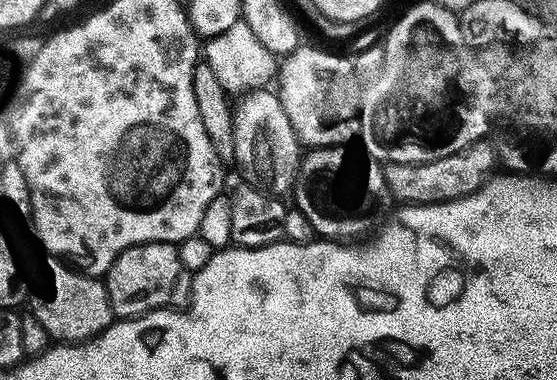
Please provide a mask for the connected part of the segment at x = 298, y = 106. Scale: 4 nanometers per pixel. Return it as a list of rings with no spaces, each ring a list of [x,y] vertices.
[[[302,46],[293,56],[283,61],[278,72],[278,95],[286,115],[290,117],[290,126],[296,128],[301,145],[305,149],[344,148],[351,140],[360,135],[360,92],[362,85],[358,80],[355,63],[344,56],[335,56],[332,52],[323,52],[320,48]]]

